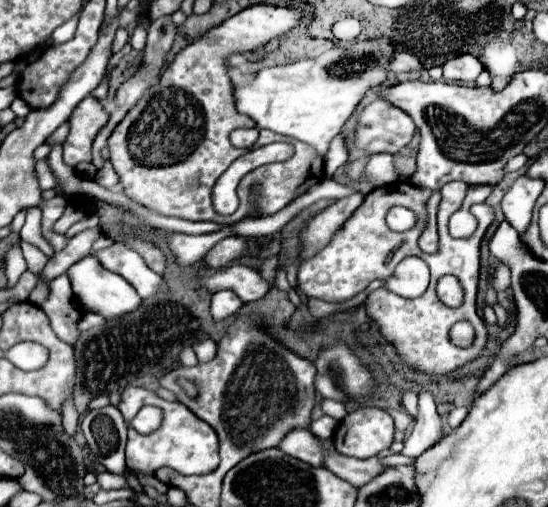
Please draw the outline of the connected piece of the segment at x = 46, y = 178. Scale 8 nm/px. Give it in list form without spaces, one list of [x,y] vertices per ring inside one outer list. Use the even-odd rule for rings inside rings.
[[[42,158],[36,162],[36,172],[38,172],[38,180],[40,180],[40,188],[48,190],[48,188],[56,188],[58,180],[54,176],[54,172],[48,166],[48,158]]]

